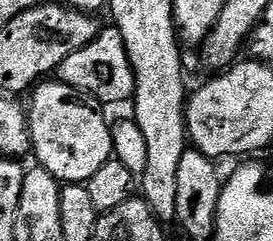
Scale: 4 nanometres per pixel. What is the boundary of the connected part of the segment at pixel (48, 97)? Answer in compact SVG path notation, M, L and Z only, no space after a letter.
M60 82L49 83L38 83L28 97L32 155L37 155L36 163L60 180L62 185L88 185L95 173L114 159L113 129L104 120L102 109L85 93Z

